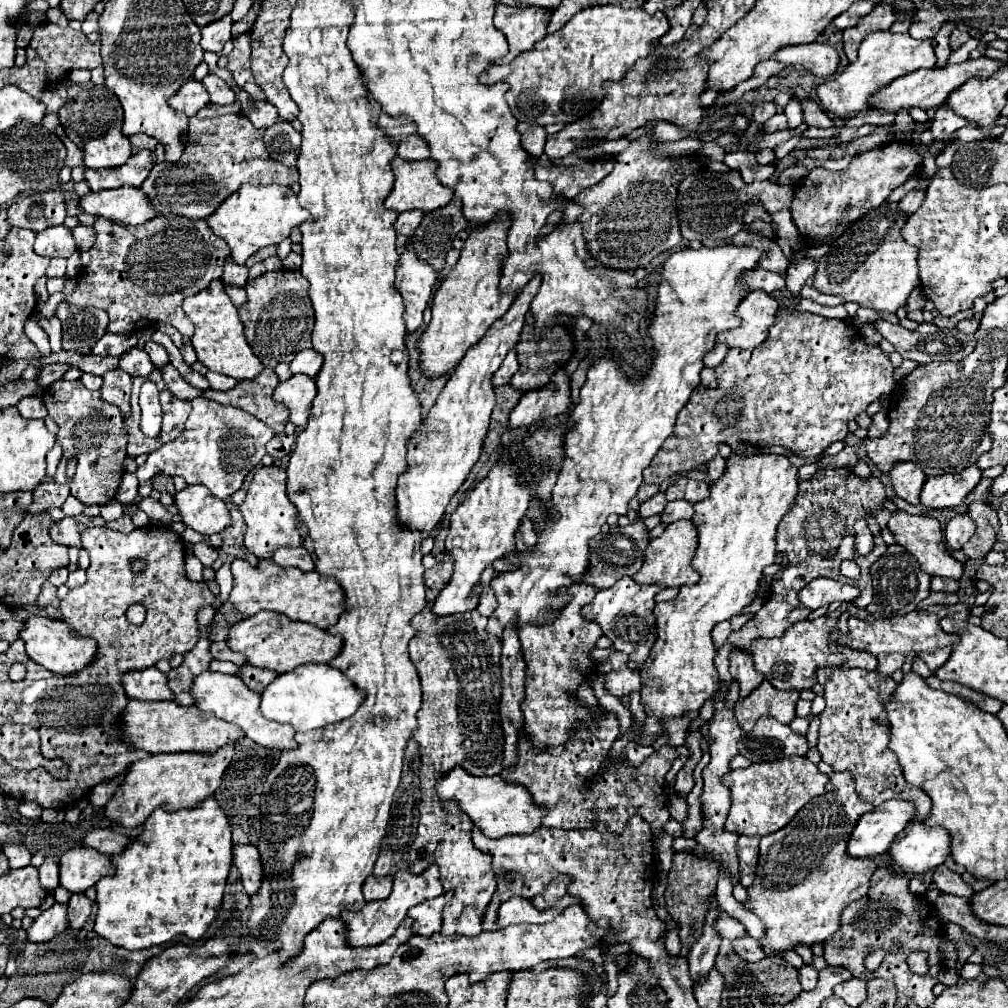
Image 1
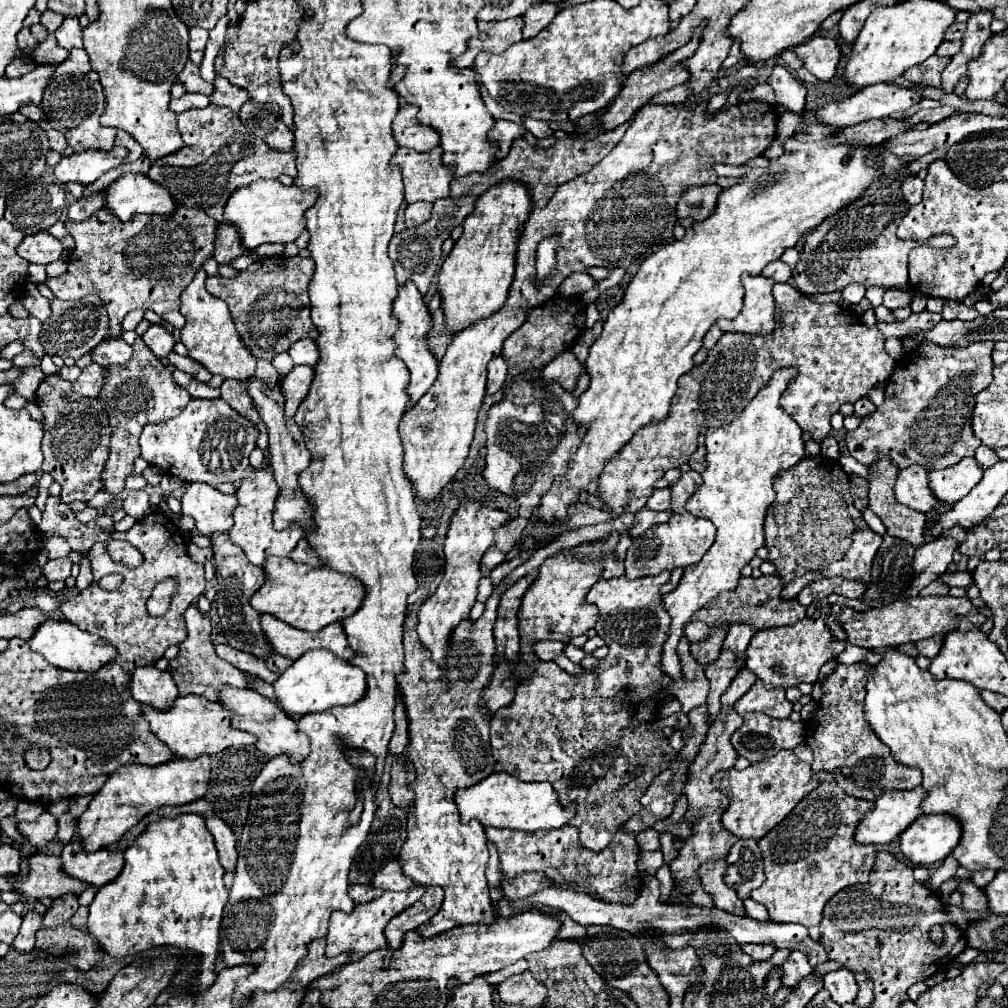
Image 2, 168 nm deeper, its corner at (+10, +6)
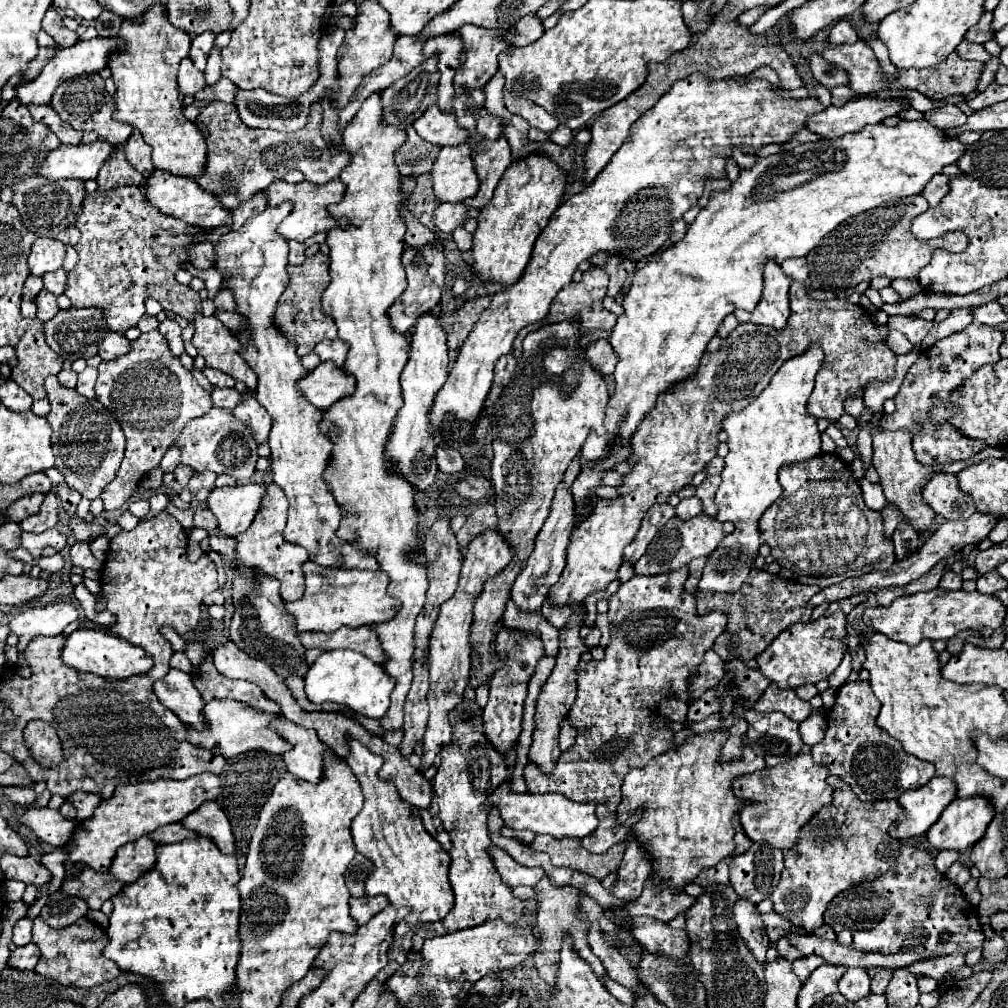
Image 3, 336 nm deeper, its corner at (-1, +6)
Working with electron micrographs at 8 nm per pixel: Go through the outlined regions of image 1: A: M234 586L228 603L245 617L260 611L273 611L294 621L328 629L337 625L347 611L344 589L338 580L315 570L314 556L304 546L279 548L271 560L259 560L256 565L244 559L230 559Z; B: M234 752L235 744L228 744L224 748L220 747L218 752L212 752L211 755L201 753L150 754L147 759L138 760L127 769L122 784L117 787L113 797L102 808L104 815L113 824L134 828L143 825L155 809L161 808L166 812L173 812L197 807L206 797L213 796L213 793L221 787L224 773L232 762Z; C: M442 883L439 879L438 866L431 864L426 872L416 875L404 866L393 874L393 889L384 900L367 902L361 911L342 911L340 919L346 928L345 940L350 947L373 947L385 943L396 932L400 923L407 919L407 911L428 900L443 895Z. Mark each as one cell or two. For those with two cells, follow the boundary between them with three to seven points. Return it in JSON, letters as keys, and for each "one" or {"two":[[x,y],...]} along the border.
{"A":{"two":[[271,560],[282,566],[293,566],[305,571],[315,570]]},"B":"one","C":"one"}

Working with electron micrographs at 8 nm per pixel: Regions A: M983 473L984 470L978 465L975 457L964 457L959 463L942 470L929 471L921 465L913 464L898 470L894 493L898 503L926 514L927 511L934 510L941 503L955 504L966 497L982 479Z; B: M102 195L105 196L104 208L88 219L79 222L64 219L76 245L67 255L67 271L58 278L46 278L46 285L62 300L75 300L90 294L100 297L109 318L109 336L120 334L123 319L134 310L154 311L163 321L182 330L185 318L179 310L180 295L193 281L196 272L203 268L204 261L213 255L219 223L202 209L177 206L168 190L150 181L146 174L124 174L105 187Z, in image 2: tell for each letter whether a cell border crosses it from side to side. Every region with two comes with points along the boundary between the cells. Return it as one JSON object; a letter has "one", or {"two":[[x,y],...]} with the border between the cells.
{"A":{"two":[[929,471],[927,473],[928,487],[941,502]]},"B":{"two":[[177,206],[166,214],[139,213],[125,221],[118,218],[107,208],[104,208]]}}

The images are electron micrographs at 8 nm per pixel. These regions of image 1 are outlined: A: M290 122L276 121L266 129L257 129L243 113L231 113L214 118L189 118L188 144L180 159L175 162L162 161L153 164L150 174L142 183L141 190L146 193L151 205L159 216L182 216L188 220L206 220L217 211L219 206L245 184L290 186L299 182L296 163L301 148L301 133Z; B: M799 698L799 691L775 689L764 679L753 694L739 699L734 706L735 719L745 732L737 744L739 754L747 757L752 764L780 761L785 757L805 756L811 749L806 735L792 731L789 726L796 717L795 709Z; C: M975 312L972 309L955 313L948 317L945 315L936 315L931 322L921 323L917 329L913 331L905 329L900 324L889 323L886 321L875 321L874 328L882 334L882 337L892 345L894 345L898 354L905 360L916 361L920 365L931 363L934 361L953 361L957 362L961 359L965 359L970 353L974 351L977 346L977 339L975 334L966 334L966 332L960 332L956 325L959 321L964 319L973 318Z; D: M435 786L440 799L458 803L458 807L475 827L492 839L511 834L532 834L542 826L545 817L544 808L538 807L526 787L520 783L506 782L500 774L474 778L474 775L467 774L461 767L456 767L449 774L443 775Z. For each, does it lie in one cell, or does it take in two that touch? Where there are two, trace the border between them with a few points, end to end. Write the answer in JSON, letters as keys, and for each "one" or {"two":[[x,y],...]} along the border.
{"A":{"two":[[265,129],[262,137],[269,154],[275,160],[294,167]]},"B":{"two":[[788,725],[775,720],[771,716],[763,715],[755,722],[754,726],[745,732]]},"C":{"two":[[930,322],[941,327],[955,328]]},"D":"one"}

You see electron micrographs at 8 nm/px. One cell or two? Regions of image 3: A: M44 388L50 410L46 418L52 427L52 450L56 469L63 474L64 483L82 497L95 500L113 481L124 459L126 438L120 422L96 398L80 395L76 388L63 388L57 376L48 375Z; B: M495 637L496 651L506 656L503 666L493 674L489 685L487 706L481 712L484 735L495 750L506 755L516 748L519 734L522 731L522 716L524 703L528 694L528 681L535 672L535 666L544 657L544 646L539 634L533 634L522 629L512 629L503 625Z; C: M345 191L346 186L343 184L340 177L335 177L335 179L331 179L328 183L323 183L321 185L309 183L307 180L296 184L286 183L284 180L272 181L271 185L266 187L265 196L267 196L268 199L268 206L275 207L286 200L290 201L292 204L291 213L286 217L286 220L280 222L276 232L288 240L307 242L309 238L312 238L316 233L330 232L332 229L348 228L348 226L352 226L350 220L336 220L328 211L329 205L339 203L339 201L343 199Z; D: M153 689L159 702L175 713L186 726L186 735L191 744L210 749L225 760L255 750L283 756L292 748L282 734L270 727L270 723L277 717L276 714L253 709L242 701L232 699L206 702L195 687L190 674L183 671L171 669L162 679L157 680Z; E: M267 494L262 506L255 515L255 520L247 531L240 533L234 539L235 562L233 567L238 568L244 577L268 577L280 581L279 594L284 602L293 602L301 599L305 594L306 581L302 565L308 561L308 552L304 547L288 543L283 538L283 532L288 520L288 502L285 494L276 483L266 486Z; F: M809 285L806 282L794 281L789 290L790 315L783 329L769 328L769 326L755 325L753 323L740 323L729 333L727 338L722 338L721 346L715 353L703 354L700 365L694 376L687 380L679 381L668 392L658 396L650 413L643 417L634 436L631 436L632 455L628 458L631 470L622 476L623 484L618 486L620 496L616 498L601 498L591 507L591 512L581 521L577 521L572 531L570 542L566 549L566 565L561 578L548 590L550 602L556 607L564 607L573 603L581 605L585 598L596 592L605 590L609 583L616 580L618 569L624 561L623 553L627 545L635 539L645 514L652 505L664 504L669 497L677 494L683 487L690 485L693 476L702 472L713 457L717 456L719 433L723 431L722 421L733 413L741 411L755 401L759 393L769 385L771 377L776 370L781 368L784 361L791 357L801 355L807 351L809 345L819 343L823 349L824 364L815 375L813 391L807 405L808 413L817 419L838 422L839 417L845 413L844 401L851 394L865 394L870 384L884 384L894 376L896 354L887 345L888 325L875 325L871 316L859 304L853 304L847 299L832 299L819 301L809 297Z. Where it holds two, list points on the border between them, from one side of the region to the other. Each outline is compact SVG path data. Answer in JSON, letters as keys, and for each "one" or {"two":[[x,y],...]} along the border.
{"A":"one","B":"one","C":"one","D":{"two":[[206,702],[202,708],[206,722],[204,729],[186,726]]},"E":"one","F":"one"}

